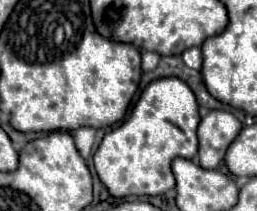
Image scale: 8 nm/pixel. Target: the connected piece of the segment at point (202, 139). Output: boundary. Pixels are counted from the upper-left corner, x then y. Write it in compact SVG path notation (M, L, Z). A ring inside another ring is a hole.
M209 111L197 129L199 165L203 169L215 169L239 131L241 121L235 115L227 111Z

